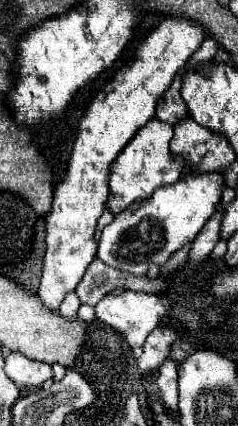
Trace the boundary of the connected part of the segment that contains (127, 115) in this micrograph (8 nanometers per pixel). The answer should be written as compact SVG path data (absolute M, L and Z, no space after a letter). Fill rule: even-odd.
M166 18L156 30L150 32L150 36L138 46L134 64L130 68L122 66L114 80L98 92L98 96L92 100L86 116L80 120L80 132L74 142L74 150L68 162L68 176L58 184L54 192L54 204L52 212L46 218L46 254L44 254L44 268L42 268L42 280L38 288L38 298L44 306L50 310L58 310L62 304L64 296L72 292L78 284L80 278L84 278L84 272L88 270L88 264L96 258L96 240L94 240L94 230L98 224L98 218L104 212L104 204L108 200L108 176L112 170L114 158L122 152L122 148L128 144L128 140L150 120L154 118L156 112L156 102L158 98L170 88L174 76L178 74L180 68L186 66L188 58L200 48L202 40L206 38L206 30L200 22L190 20L190 18Z

